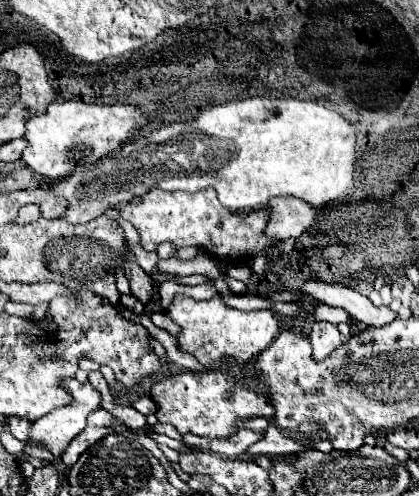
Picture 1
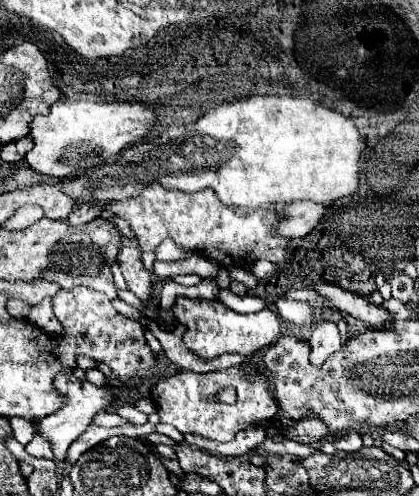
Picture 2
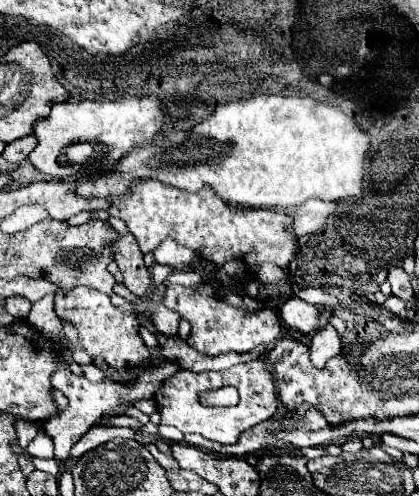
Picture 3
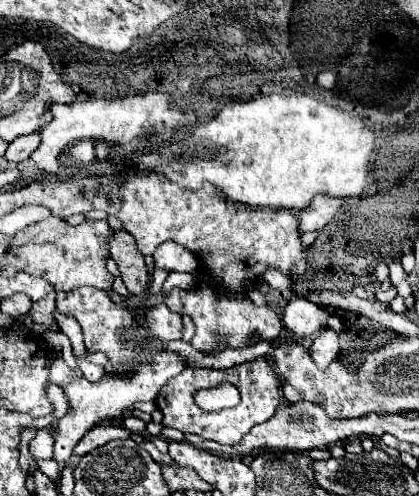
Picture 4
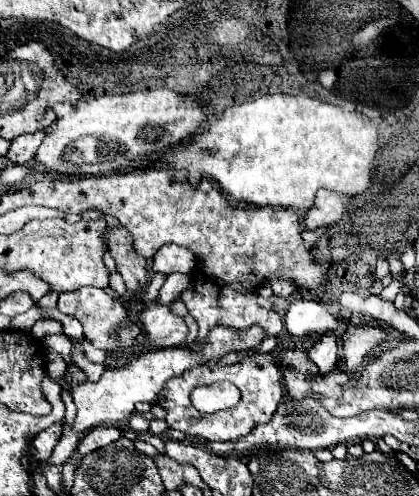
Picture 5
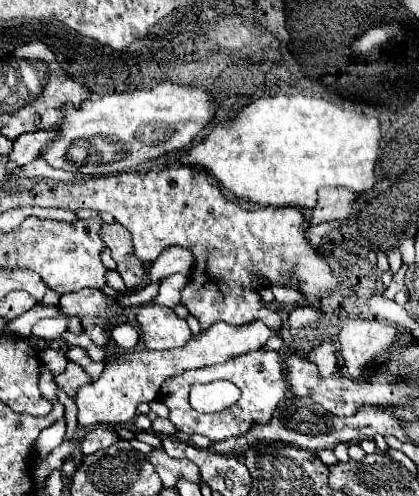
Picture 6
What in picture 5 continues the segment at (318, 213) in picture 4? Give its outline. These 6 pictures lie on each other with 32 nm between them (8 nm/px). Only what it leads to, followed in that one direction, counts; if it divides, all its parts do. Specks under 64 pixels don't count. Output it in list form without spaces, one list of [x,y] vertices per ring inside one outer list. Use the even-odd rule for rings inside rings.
[[[318,190],[316,204],[306,212],[304,224],[308,230],[314,230],[318,226],[334,224],[350,210],[352,196],[342,192],[330,192],[330,190]]]

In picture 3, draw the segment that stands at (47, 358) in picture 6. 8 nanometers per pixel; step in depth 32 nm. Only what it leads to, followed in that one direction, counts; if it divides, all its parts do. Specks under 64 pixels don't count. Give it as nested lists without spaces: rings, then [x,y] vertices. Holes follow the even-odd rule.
[[[158,358],[158,360],[152,360],[152,364],[148,364],[146,368],[140,368],[138,376],[130,382],[118,382],[118,380],[112,380],[112,378],[104,378],[100,382],[88,382],[84,376],[80,378],[80,376],[72,374],[72,370],[66,364],[60,364],[52,372],[52,384],[54,384],[54,388],[64,390],[64,396],[70,400],[70,404],[60,416],[52,416],[48,420],[48,424],[44,424],[44,428],[42,428],[54,440],[54,458],[60,464],[66,462],[68,456],[70,456],[70,448],[86,434],[86,430],[90,426],[94,426],[104,416],[124,414],[124,410],[130,404],[134,404],[136,400],[152,400],[154,394],[158,392],[160,384],[164,384],[168,378],[172,378],[178,370],[180,370],[180,364],[176,360]]]

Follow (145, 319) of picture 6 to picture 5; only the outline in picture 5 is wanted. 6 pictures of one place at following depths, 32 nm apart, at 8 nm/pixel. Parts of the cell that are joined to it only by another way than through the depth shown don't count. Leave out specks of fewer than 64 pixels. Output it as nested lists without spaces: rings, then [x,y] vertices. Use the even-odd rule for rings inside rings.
[[[150,304],[140,312],[140,322],[150,346],[171,348],[185,343],[188,326],[164,304]]]

